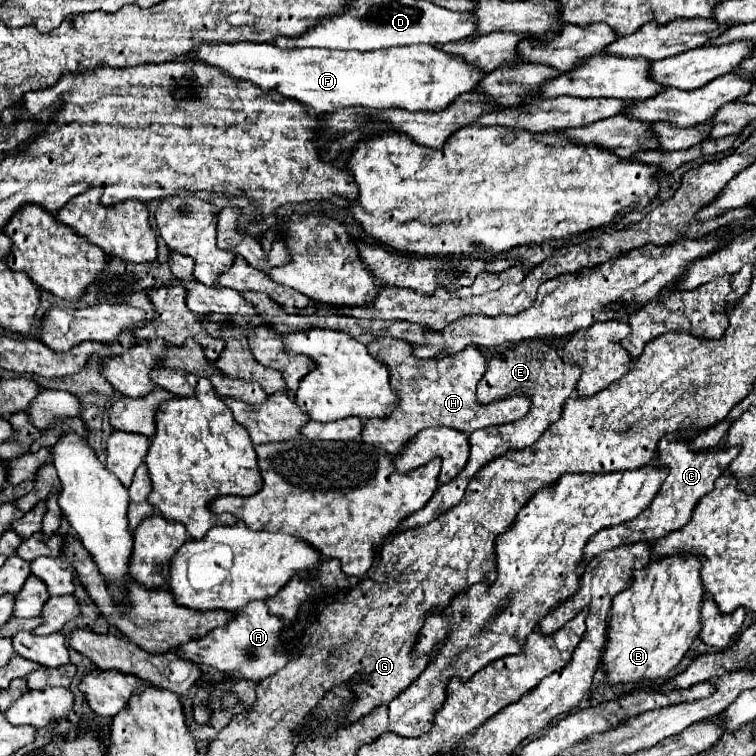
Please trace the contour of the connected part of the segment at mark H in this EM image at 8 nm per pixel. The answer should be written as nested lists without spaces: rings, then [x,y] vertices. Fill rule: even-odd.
[[[381,339],[367,343],[367,351],[381,357],[389,369],[389,383],[399,391],[399,407],[389,415],[389,419],[367,419],[361,431],[365,443],[371,443],[391,455],[405,447],[405,443],[427,427],[445,425],[463,433],[473,433],[491,425],[503,425],[521,419],[529,411],[527,397],[511,397],[497,401],[493,405],[479,405],[475,397],[475,387],[483,377],[483,355],[477,347],[467,347],[461,353],[443,359],[415,359],[409,343],[399,339]]]

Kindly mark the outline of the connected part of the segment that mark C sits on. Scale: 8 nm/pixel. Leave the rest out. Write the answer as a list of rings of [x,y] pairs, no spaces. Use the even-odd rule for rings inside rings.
[[[675,435],[663,437],[661,443],[659,443],[659,453],[657,453],[655,465],[667,467],[669,475],[663,481],[661,489],[657,491],[655,499],[633,521],[615,525],[611,529],[603,529],[603,531],[599,531],[599,535],[593,535],[591,543],[587,543],[587,547],[585,547],[583,563],[587,563],[593,557],[597,557],[603,551],[619,547],[619,545],[629,545],[629,543],[639,543],[639,541],[643,541],[643,543],[655,543],[657,539],[661,539],[661,537],[665,537],[665,535],[681,529],[683,525],[687,525],[691,521],[693,509],[699,503],[699,499],[711,491],[711,487],[715,485],[715,479],[727,471],[729,463],[739,455],[739,451],[741,451],[741,447],[693,453],[689,449],[689,441],[687,439],[679,439]]]

